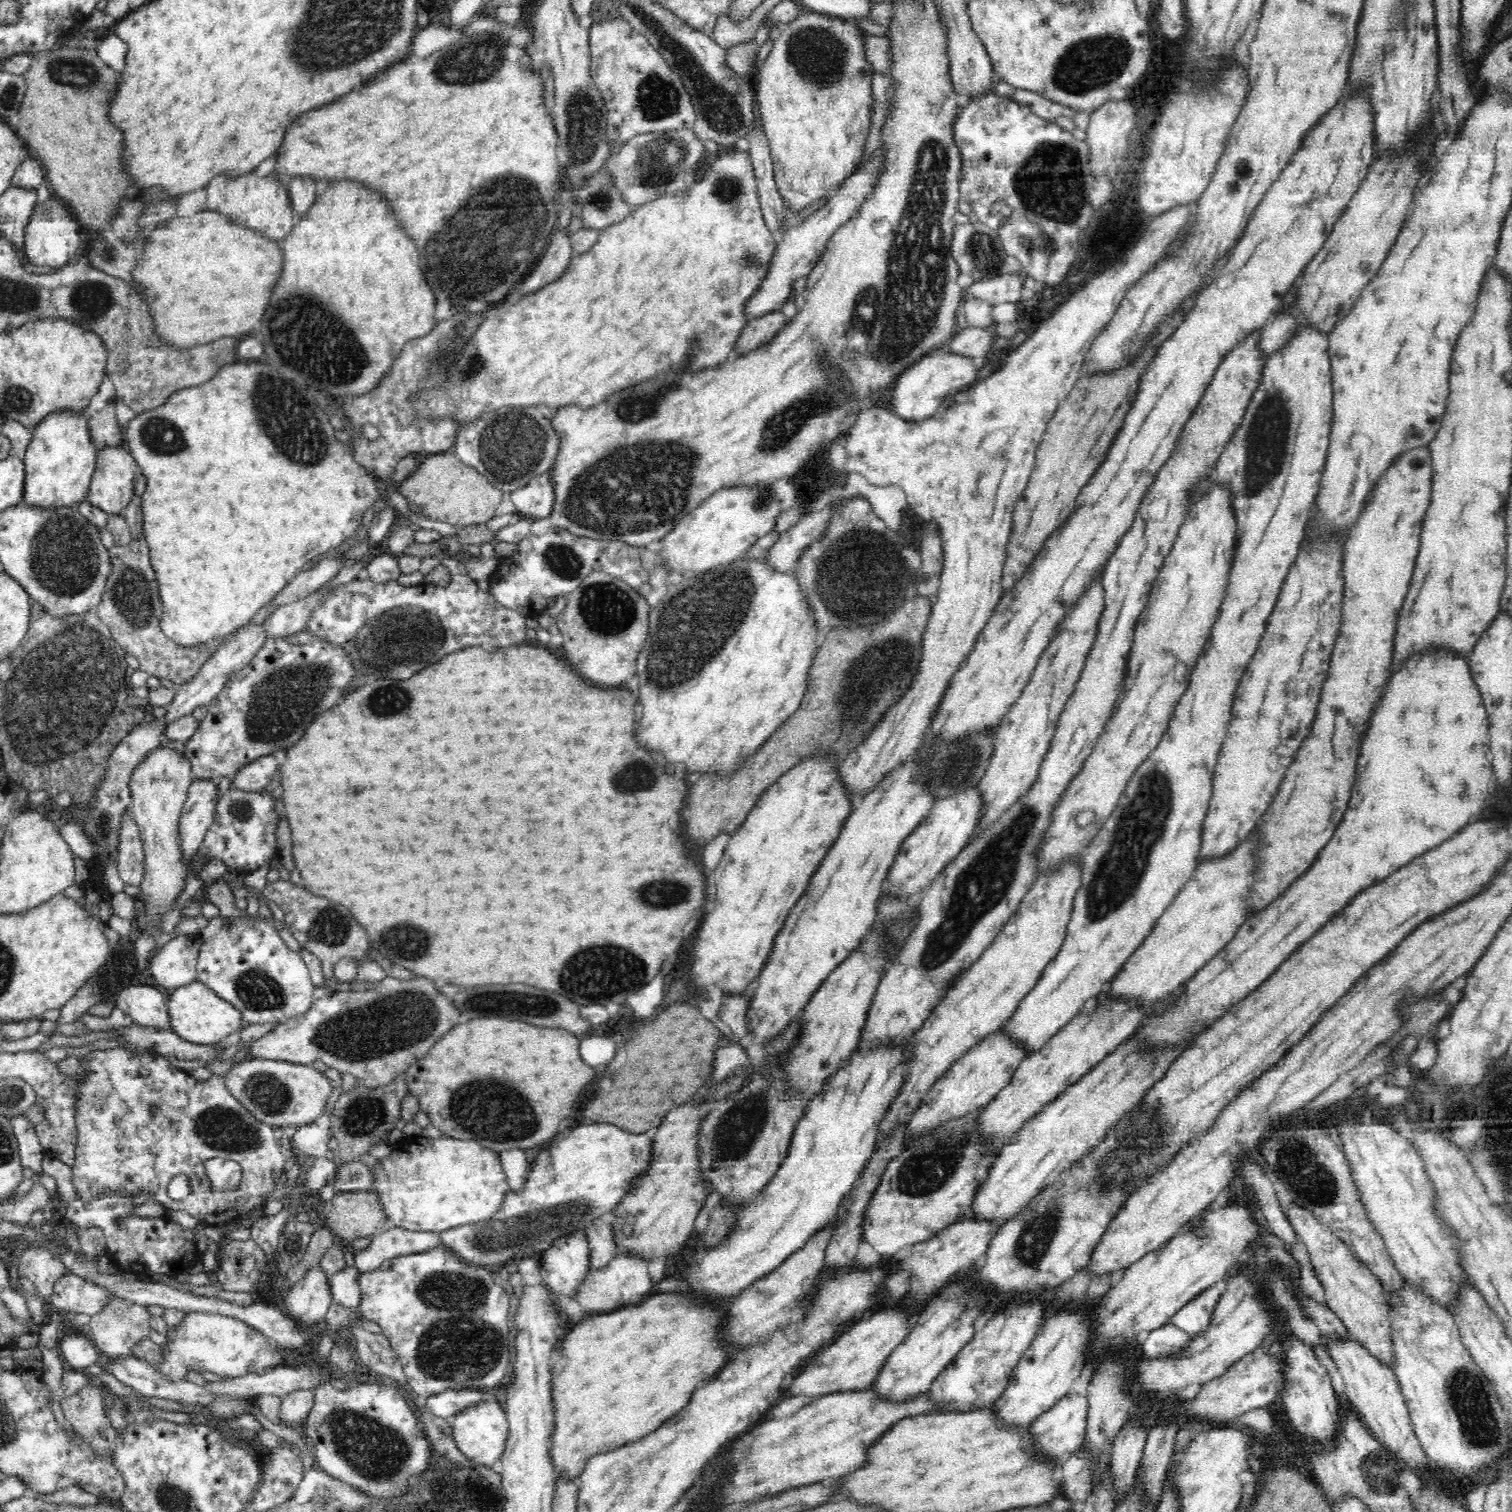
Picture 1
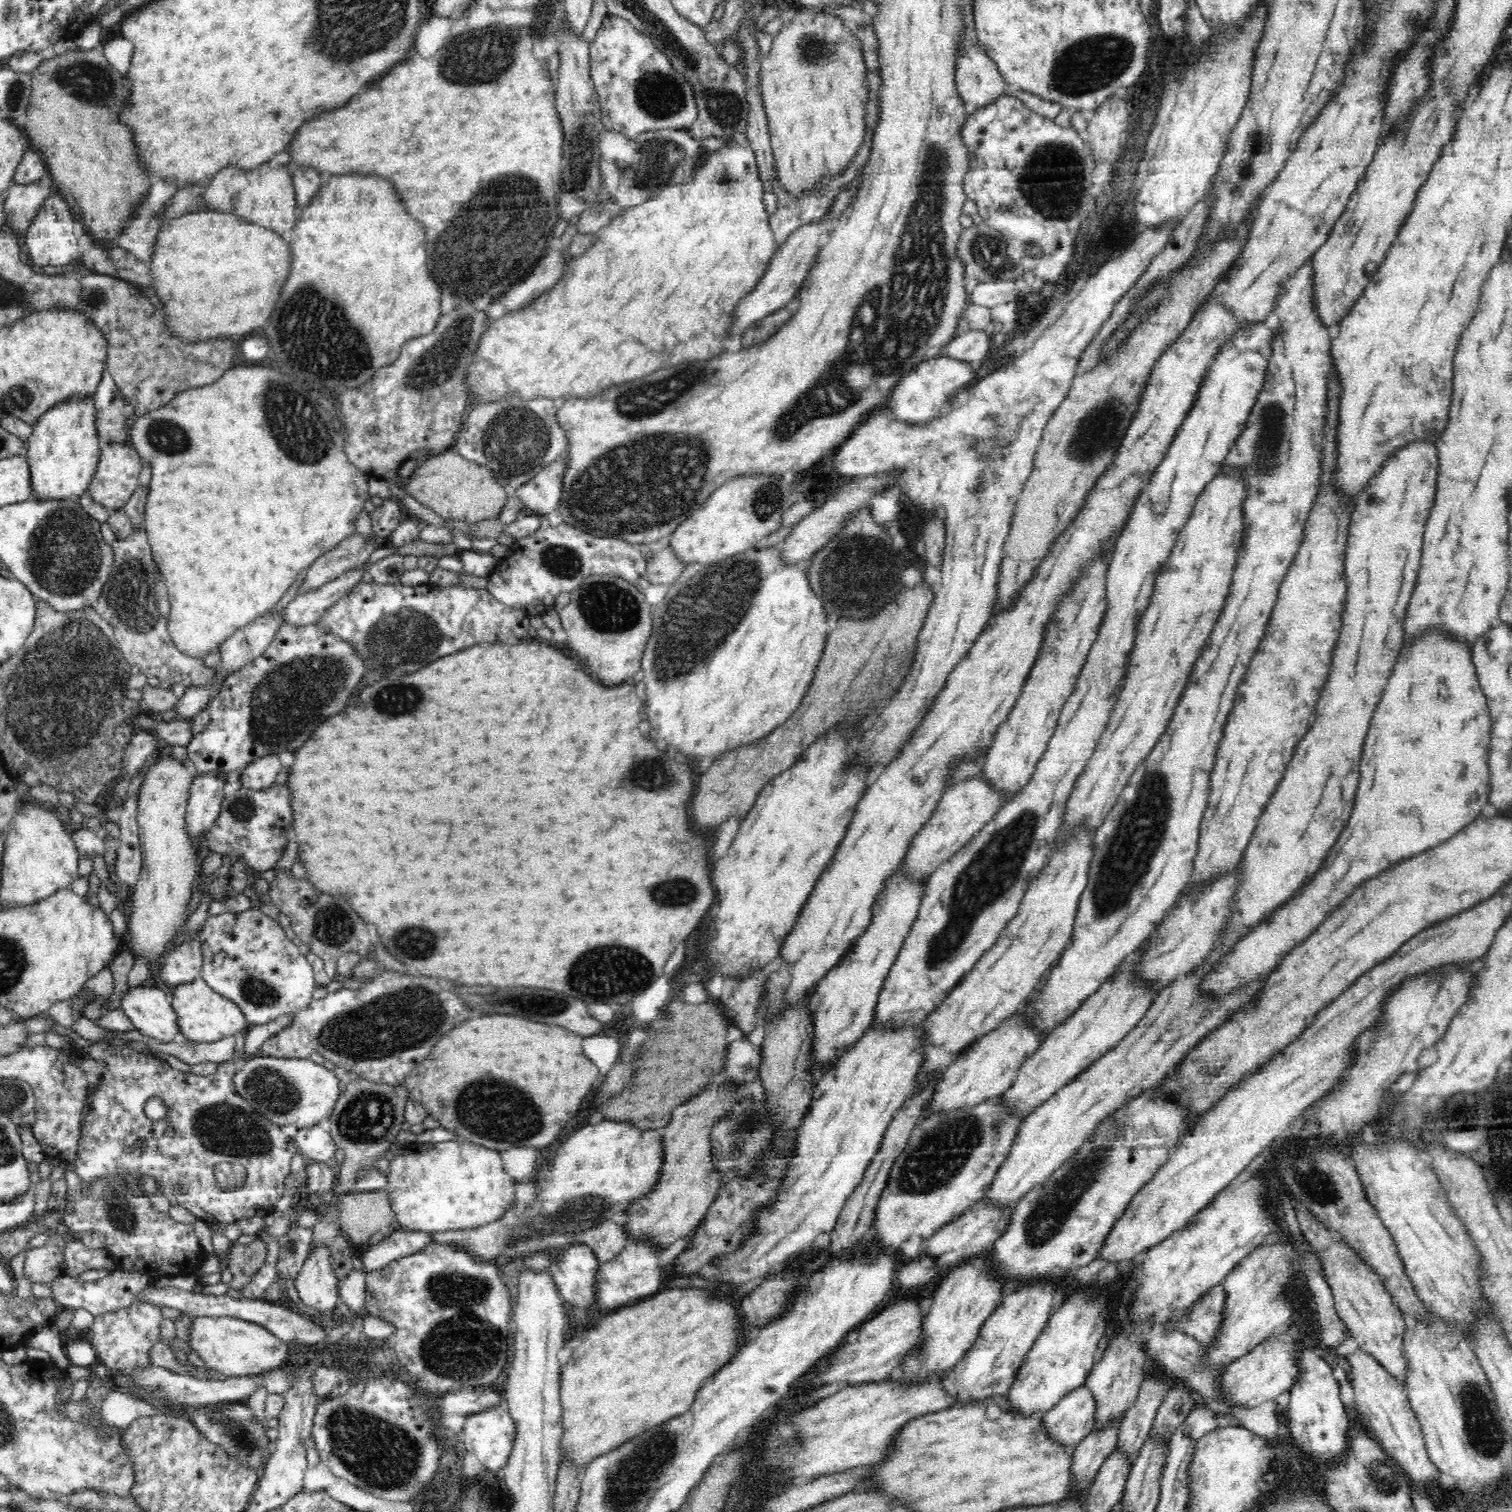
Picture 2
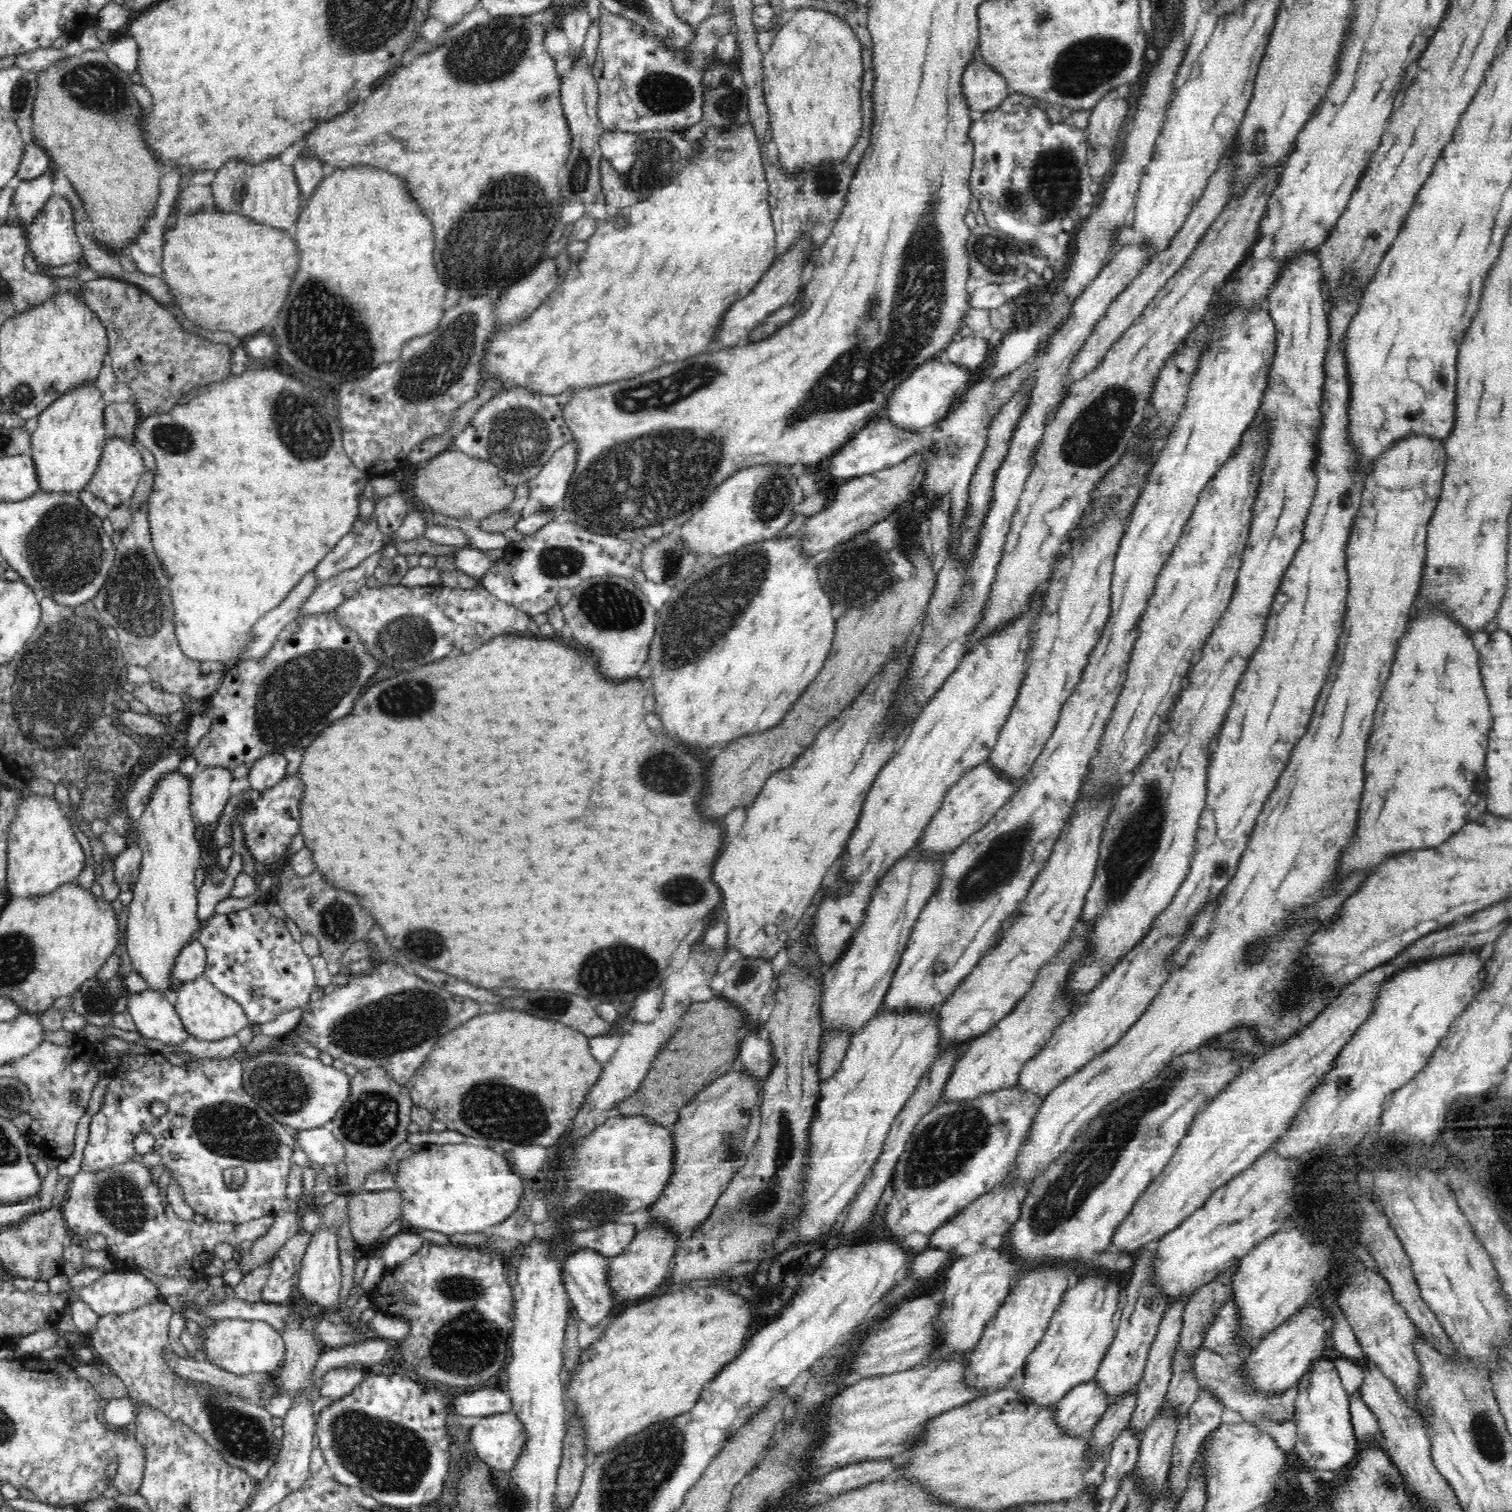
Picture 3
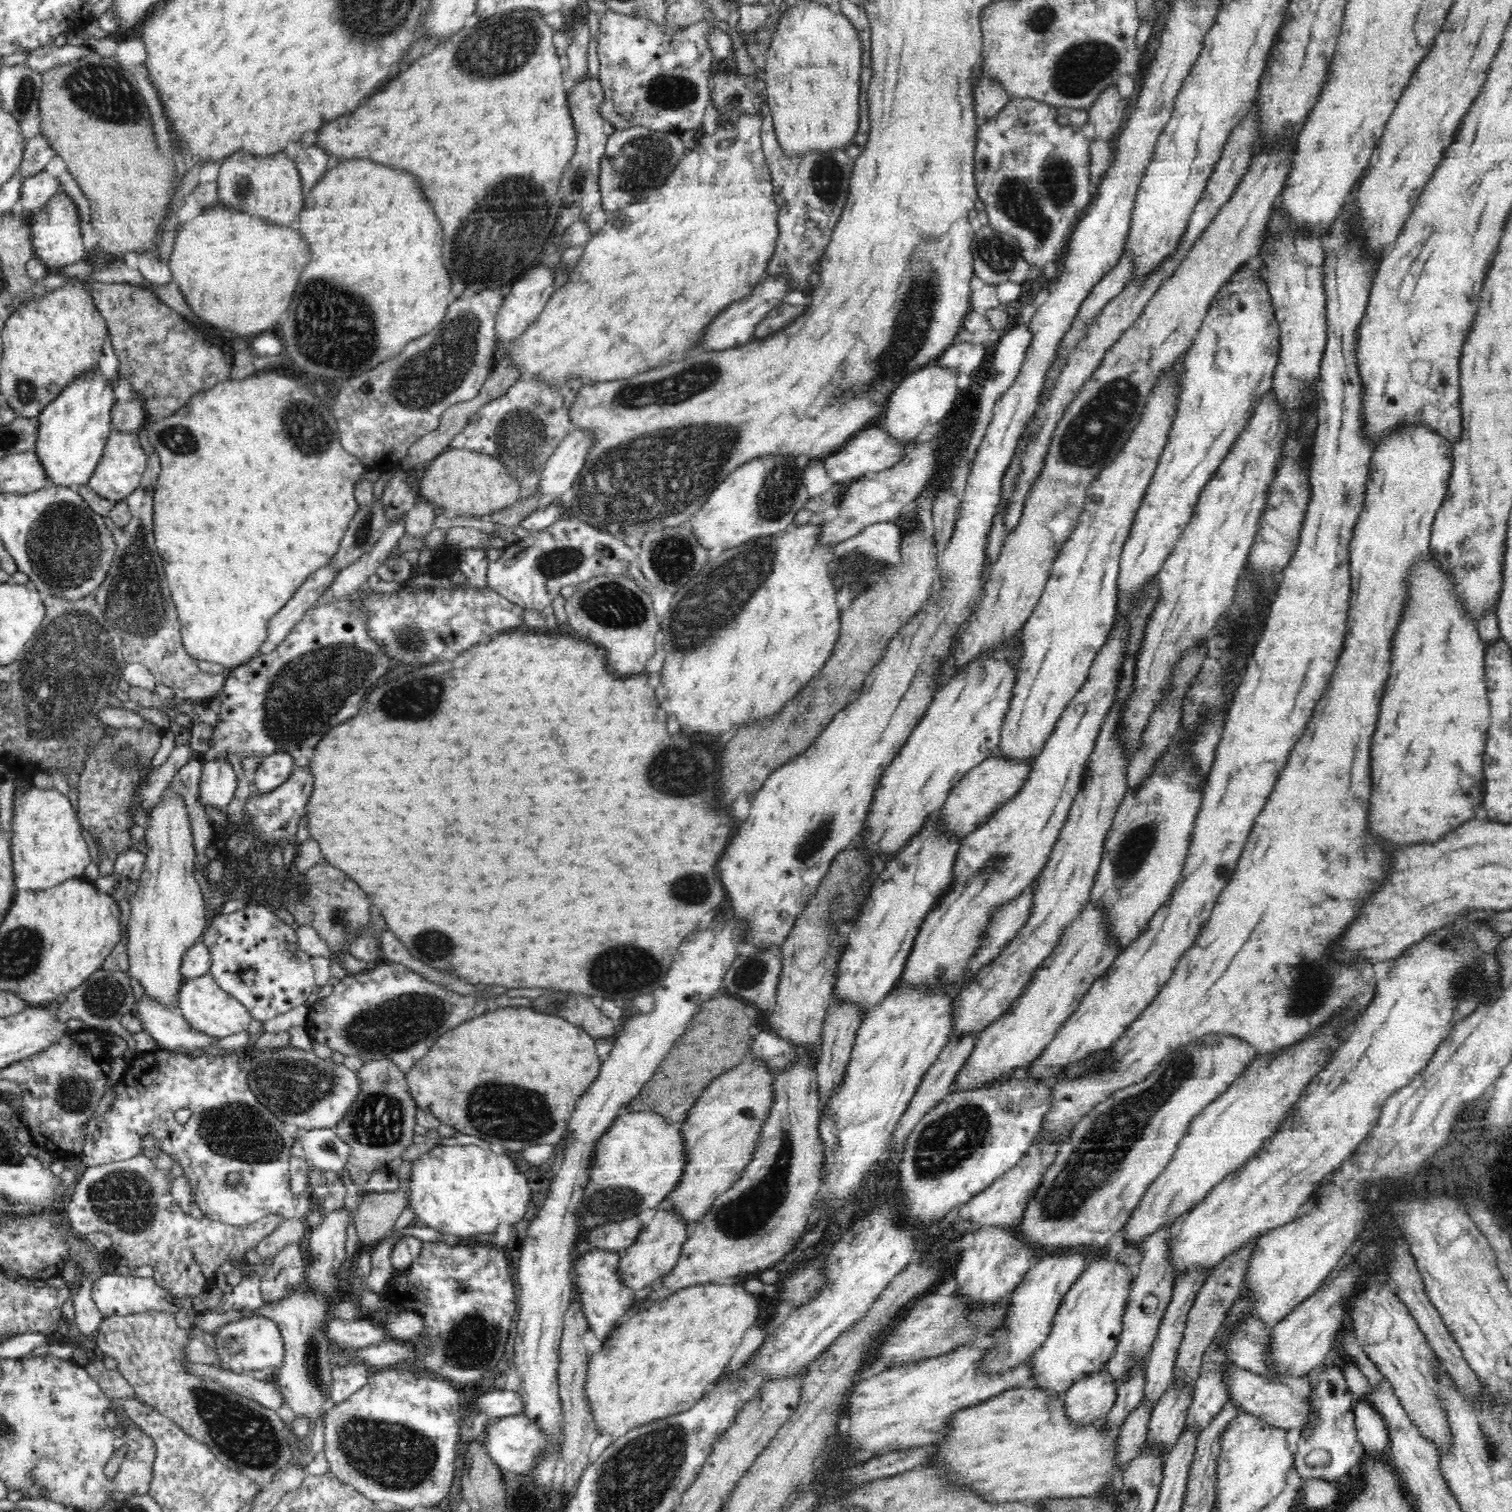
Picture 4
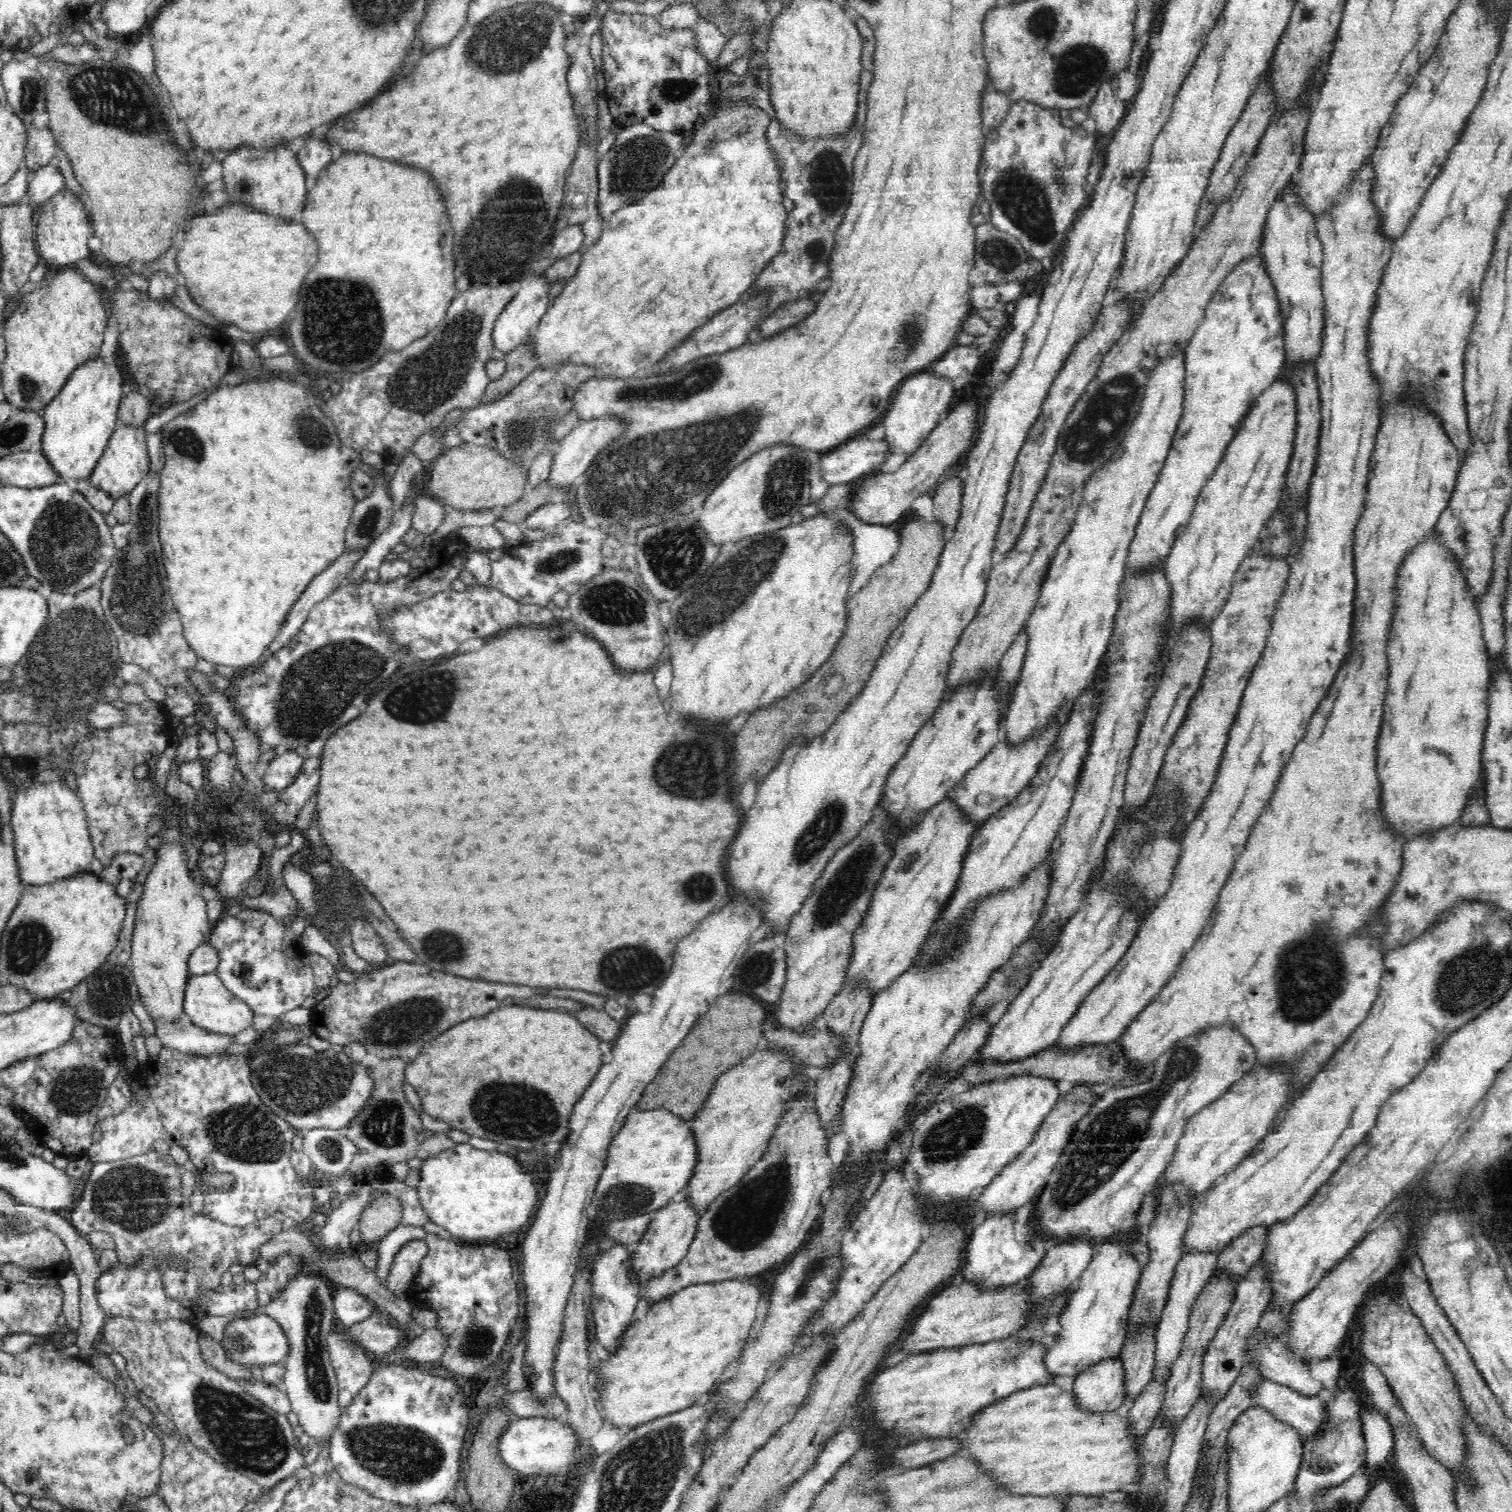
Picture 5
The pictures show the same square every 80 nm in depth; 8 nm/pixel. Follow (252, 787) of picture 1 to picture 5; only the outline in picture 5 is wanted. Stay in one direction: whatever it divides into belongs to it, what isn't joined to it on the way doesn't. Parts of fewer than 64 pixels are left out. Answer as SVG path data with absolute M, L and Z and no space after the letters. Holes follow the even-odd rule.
M296 750L278 754L270 761L268 770L262 776L262 782L266 790L284 791L294 784L298 774L302 772L305 764L305 755Z

